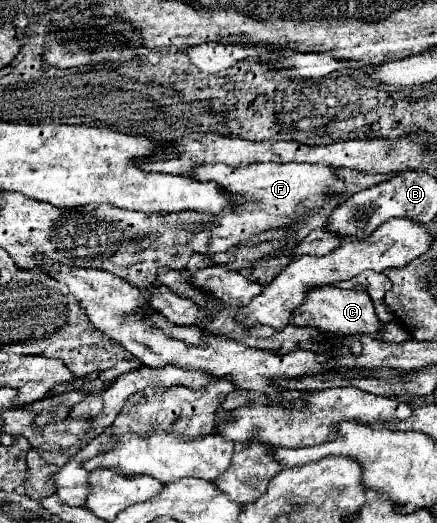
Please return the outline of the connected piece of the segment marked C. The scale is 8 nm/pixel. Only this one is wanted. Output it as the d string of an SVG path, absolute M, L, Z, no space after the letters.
M335 286L329 288L313 288L309 294L305 294L305 300L299 308L293 310L291 324L297 326L315 326L321 332L327 334L377 334L381 330L381 322L375 316L373 300L367 292L355 292L355 290L339 290Z

